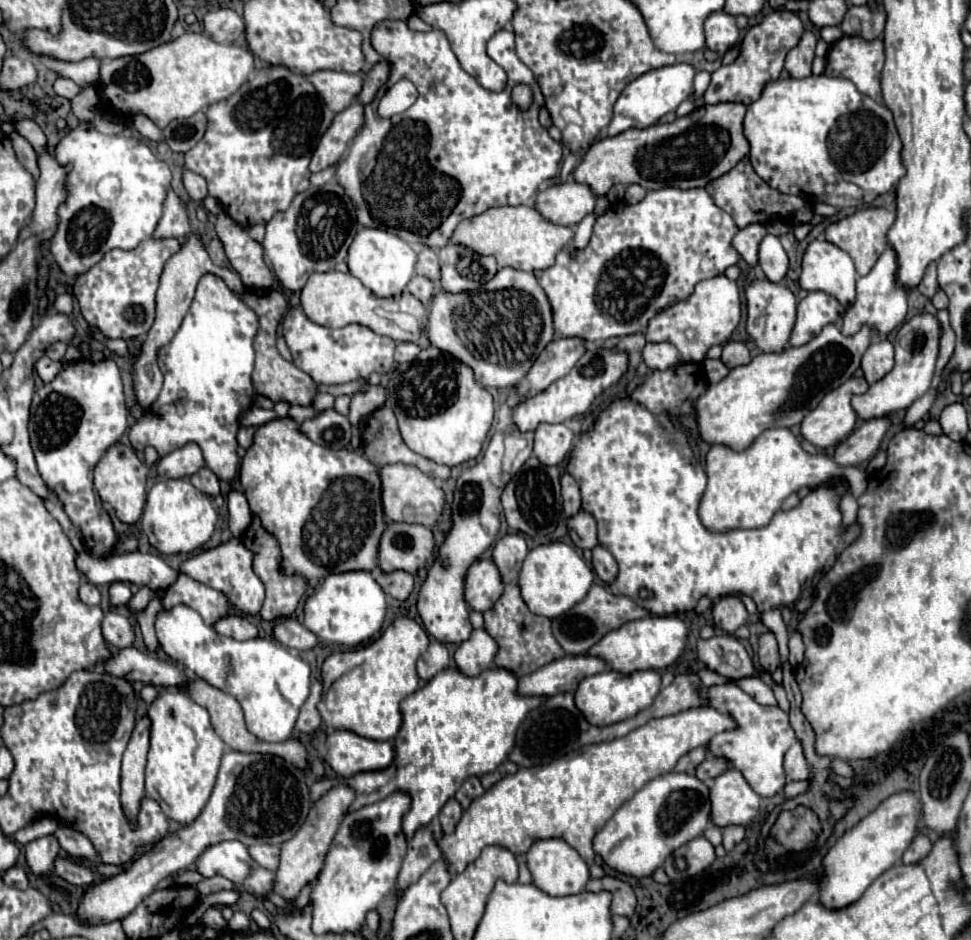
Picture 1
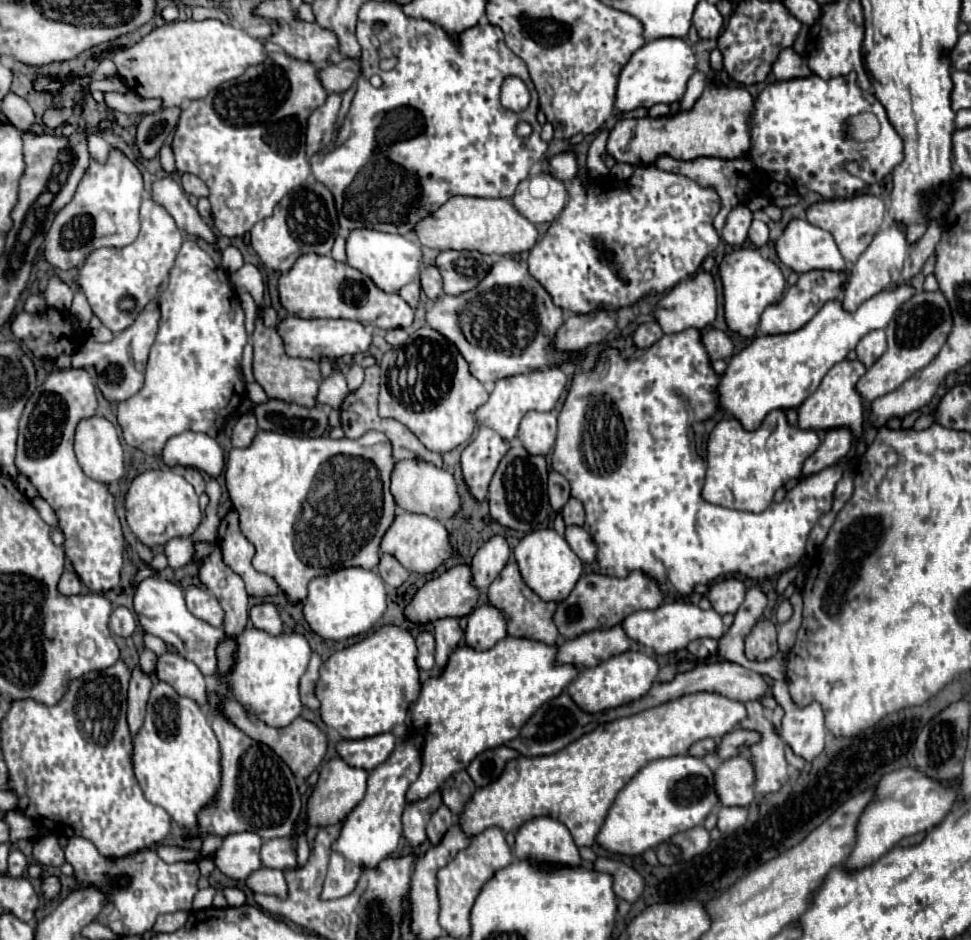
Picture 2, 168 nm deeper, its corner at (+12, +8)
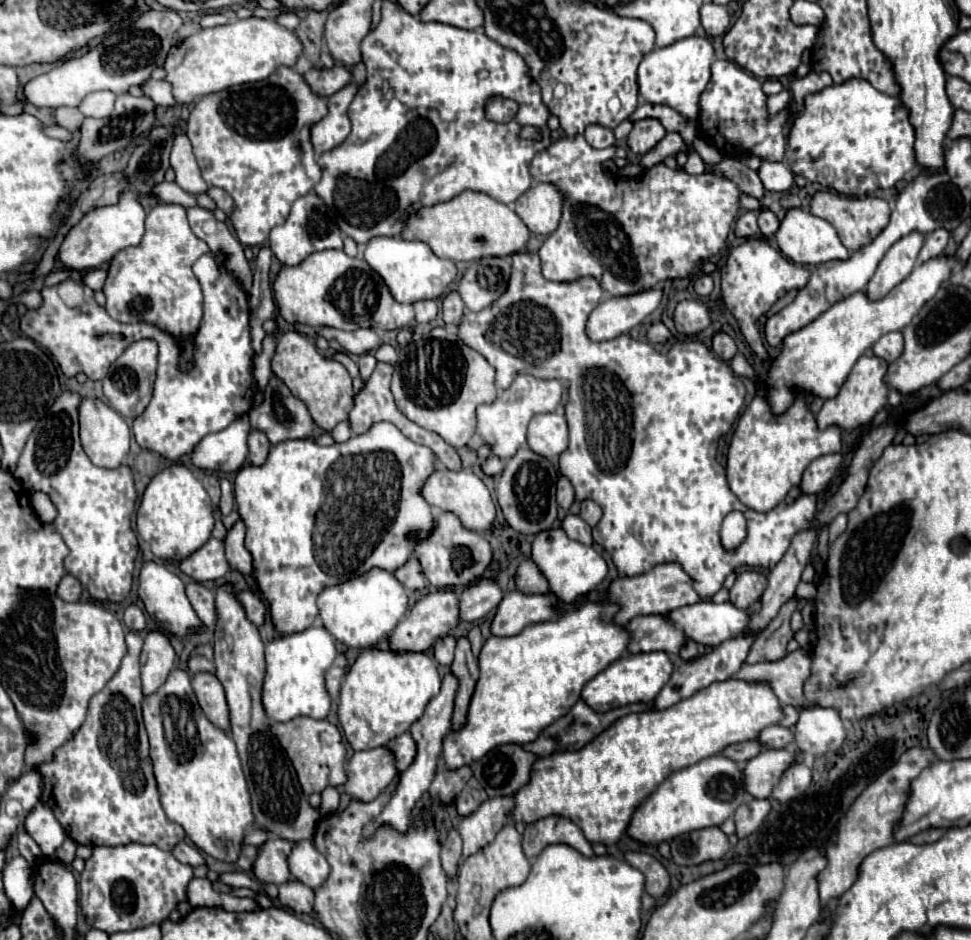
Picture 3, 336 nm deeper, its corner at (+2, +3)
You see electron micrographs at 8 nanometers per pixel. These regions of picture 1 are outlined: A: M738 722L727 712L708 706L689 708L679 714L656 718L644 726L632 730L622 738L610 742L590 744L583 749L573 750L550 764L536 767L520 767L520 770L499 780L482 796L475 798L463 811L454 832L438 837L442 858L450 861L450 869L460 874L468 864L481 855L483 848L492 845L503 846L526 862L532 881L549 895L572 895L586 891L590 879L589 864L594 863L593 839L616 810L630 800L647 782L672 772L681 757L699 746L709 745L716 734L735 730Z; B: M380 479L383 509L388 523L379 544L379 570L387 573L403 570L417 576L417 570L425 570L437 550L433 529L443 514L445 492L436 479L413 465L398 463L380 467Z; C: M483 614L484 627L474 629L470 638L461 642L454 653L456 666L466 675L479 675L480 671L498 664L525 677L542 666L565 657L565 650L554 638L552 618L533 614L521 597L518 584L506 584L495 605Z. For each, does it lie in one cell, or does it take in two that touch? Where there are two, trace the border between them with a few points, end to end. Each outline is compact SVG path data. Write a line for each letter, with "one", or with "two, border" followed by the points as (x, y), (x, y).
A: two, border (523, 856), (536, 839), (561, 837), (589, 863)
B: two, border (387, 520), (389, 518), (394, 521), (420, 523), (433, 528)
C: two, border (484, 626), (484, 629), (498, 646), (498, 651), (493, 660), (495, 663)

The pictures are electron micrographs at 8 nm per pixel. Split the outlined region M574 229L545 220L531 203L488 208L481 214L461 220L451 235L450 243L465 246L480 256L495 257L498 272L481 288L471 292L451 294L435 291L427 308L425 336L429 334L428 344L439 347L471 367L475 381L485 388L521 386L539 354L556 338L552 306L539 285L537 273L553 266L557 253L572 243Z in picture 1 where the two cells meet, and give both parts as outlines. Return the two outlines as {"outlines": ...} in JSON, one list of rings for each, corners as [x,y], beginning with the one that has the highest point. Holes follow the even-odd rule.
{"outlines":[[[[531,203],[500,206],[461,220],[451,235],[450,243],[465,246],[480,256],[495,257],[498,269],[510,267],[540,273],[553,266],[557,253],[572,243],[574,229],[545,220]]],[[[510,267],[498,269],[494,278],[471,292],[451,294],[435,291],[427,308],[425,336],[428,334],[428,344],[439,347],[471,367],[475,381],[485,388],[521,386],[539,354],[556,338],[552,306],[539,285],[538,274]]]]}

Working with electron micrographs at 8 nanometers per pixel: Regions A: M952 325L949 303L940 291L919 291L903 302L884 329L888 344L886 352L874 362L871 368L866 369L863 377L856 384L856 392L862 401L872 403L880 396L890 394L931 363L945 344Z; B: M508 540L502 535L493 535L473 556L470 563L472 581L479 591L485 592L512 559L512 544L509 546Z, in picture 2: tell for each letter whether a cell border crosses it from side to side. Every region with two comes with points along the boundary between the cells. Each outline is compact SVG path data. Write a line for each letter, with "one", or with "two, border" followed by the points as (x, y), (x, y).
A: one
B: one

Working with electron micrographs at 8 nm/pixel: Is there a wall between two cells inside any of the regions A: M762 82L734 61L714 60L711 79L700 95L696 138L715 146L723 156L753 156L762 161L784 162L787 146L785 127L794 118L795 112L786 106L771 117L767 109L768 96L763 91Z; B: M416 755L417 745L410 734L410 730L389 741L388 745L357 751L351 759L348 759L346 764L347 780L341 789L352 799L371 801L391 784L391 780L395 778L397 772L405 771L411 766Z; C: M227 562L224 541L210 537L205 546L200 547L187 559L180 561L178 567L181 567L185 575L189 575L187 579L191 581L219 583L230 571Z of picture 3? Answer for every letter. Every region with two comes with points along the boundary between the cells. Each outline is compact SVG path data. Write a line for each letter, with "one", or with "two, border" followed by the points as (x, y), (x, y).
A: one
B: two, border (388, 745), (394, 754), (395, 768), (398, 771)
C: one

